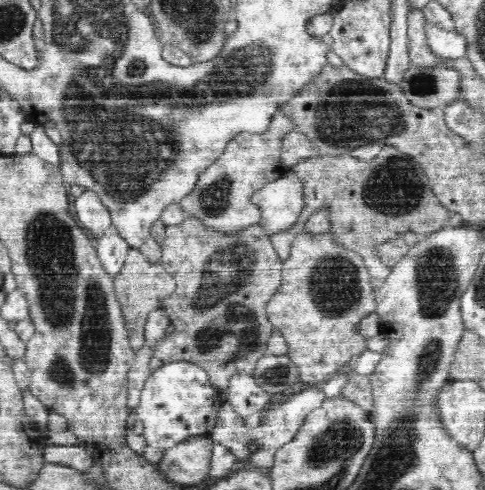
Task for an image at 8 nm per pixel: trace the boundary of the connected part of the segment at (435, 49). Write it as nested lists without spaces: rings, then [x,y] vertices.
[[[426,23],[425,33],[430,52],[433,52],[436,58],[467,58],[468,43],[460,32],[447,31],[432,23]]]

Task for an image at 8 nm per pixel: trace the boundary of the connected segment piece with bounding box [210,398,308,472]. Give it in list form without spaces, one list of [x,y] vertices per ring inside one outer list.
[[[282,398],[275,402],[277,406],[275,411],[278,414],[266,412],[260,426],[258,428],[250,428],[250,430],[246,430],[242,418],[237,416],[231,404],[224,402],[220,407],[216,426],[210,434],[213,444],[221,444],[222,447],[229,448],[231,454],[240,462],[250,462],[260,472],[269,472],[278,448],[288,444],[290,440],[294,440],[294,436],[297,435],[297,431],[302,426],[304,418],[307,417],[306,414],[308,414],[306,412],[308,408],[304,408],[304,406],[281,406],[279,401],[283,401]]]

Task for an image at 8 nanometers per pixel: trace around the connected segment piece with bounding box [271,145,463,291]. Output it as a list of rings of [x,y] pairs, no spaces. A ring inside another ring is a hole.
[[[383,145],[380,154],[374,160],[362,161],[352,155],[314,156],[299,160],[289,169],[290,174],[296,174],[303,184],[305,205],[297,221],[289,229],[271,236],[272,245],[274,245],[274,249],[282,262],[288,260],[294,237],[304,231],[303,226],[309,216],[314,211],[317,211],[318,208],[328,207],[328,211],[330,211],[330,228],[328,230],[334,234],[338,245],[342,245],[342,248],[352,250],[361,256],[372,280],[371,287],[376,291],[384,284],[391,272],[391,269],[380,261],[378,253],[376,253],[376,246],[384,244],[384,242],[406,232],[422,236],[438,232],[444,227],[463,225],[462,218],[458,214],[454,214],[454,212],[448,212],[448,209],[436,199],[434,192],[428,188],[428,184],[426,184],[428,177],[425,175],[423,168],[409,154],[392,145]]]

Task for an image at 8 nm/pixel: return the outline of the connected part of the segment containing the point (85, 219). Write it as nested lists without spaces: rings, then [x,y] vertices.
[[[86,189],[76,198],[75,209],[80,224],[94,241],[112,227],[108,207],[102,204],[100,197],[92,189]]]

